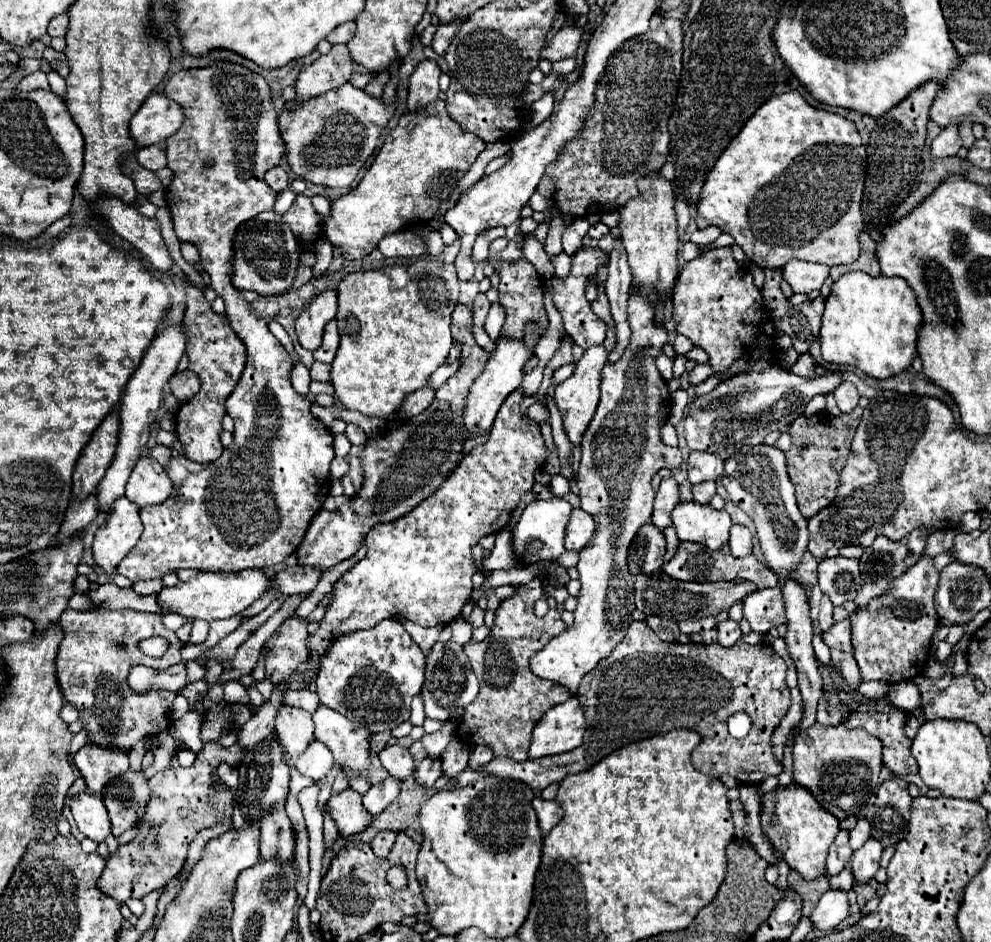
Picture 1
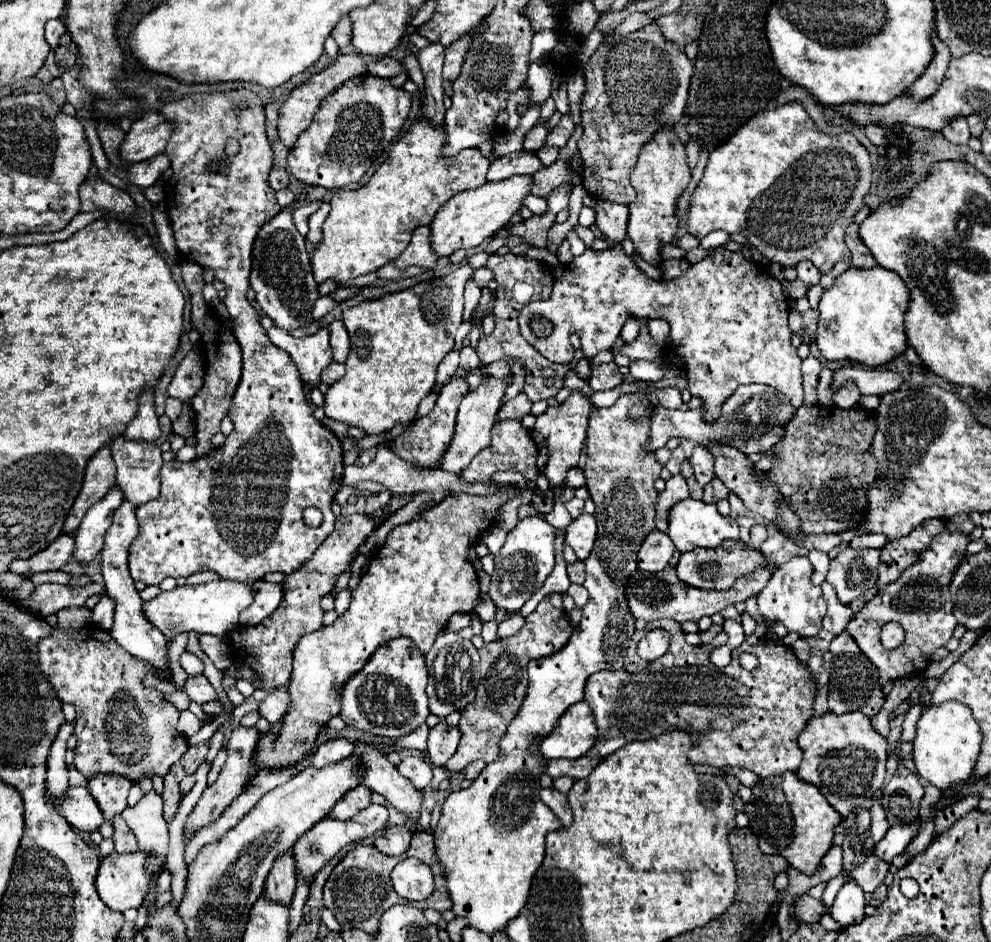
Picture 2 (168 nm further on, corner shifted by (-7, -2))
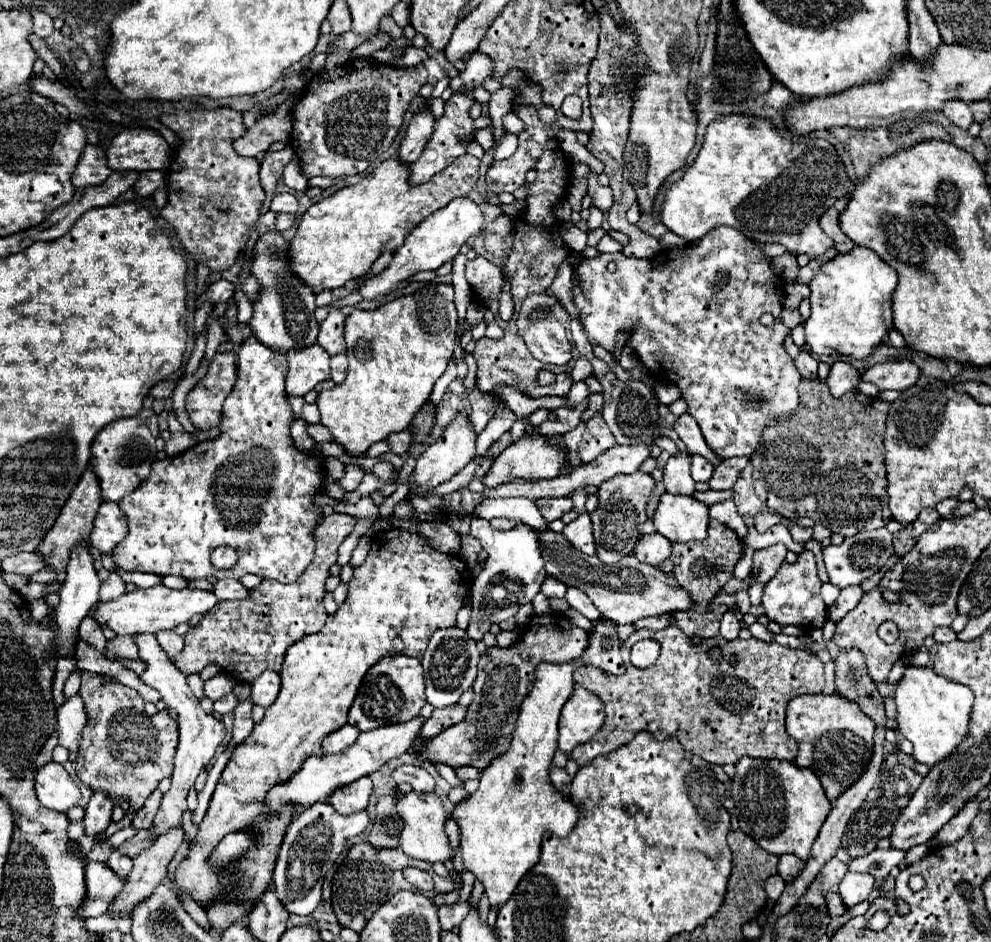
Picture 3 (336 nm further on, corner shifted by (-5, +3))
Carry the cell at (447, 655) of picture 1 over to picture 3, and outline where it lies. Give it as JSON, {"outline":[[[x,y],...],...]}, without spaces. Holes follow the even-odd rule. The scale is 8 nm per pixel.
{"outline":[[[458,627],[450,629],[438,629],[426,647],[426,653],[422,657],[424,667],[424,679],[426,679],[426,697],[434,707],[450,707],[456,705],[462,693],[472,687],[476,679],[476,667],[478,667],[480,653],[476,649],[476,643],[470,641],[466,631]]]}

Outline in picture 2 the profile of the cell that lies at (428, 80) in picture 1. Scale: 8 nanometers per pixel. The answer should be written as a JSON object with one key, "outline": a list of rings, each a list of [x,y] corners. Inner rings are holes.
{"outline":[[[474,32],[466,34],[464,38],[460,38],[458,42],[450,44],[446,48],[446,60],[444,60],[444,72],[442,72],[444,80],[452,80],[452,78],[456,78],[460,74],[460,66],[464,62],[464,56],[466,56],[468,48],[470,48],[472,36],[474,36]]]}

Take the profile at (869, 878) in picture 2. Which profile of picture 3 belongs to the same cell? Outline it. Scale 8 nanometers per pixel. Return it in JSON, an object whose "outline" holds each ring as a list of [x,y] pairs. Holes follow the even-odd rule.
{"outline":[[[874,849],[866,857],[852,859],[850,871],[872,873],[876,879],[882,879],[882,877],[888,877],[890,869],[894,865],[900,865],[904,861],[904,857],[906,857],[906,853],[900,849]]]}

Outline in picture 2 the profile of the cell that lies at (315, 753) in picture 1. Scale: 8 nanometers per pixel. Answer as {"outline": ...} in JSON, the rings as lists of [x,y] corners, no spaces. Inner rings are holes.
{"outline":[[[348,738],[330,740],[330,742],[326,742],[326,744],[322,744],[318,748],[318,752],[312,758],[312,764],[316,768],[324,768],[324,766],[330,766],[332,762],[340,762],[340,760],[344,760],[344,758],[348,758],[352,754],[352,750],[354,750],[352,746],[354,744]]]}

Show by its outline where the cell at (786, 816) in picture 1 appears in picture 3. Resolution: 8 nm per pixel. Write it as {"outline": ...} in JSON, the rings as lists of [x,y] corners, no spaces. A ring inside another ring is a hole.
{"outline":[[[742,757],[736,763],[736,775],[732,777],[732,799],[734,799],[734,813],[740,823],[740,829],[750,835],[764,851],[774,855],[792,853],[806,861],[810,857],[810,847],[818,837],[818,831],[828,817],[832,803],[826,797],[818,777],[810,769],[798,769],[792,761],[778,761],[778,759],[750,759]]]}

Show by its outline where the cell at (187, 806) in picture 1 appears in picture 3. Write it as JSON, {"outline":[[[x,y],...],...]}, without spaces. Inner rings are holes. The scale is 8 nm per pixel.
{"outline":[[[86,861],[84,865],[84,881],[86,881],[86,897],[84,905],[78,907],[78,917],[98,917],[104,915],[108,905],[114,901],[116,893],[124,887],[124,881],[116,877],[114,871],[106,863]]]}

